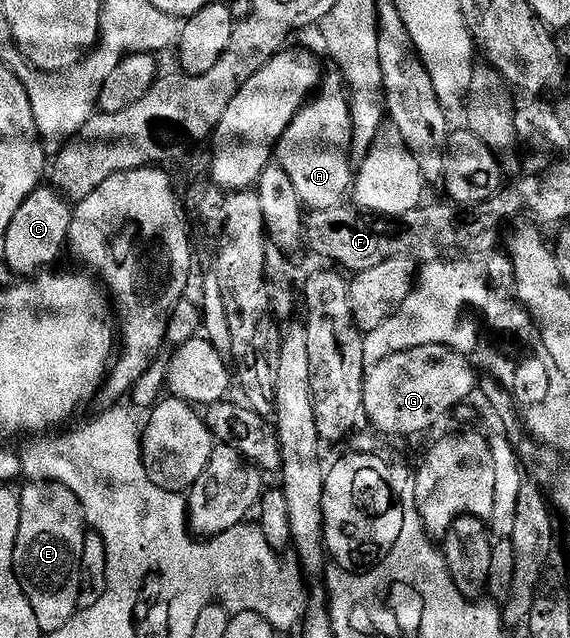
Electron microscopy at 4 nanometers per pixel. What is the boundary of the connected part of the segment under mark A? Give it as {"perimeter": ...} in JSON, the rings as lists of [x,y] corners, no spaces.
{"perimeter":[[[324,75],[317,91],[281,134],[273,153],[274,159],[289,174],[301,202],[311,210],[340,207],[353,188],[353,169],[349,149],[353,142],[351,97],[343,77]]]}

